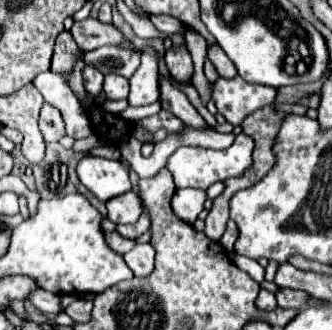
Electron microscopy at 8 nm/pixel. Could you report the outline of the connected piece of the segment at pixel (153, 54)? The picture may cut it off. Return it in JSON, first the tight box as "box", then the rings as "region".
{"box":[129,46,161,106],"region":[[[153,46],[143,48],[141,66],[129,78],[131,82],[129,104],[131,106],[145,106],[159,100],[159,70],[157,70],[159,60],[161,56]]]}

